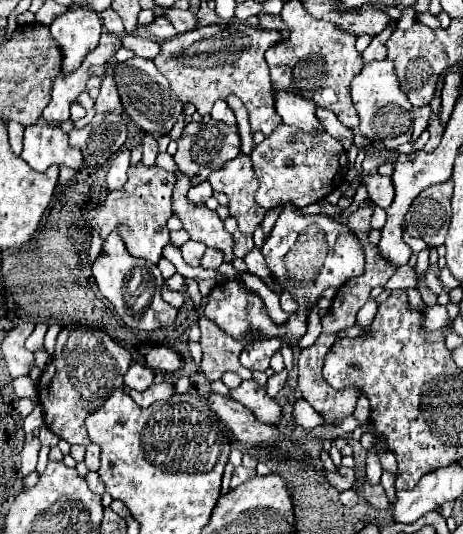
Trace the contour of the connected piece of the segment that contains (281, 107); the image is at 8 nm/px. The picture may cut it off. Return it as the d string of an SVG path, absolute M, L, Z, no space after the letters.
M272 89L272 93L274 93L276 113L282 117L282 121L286 125L296 125L298 129L302 129L310 135L318 135L324 131L314 115L316 103L312 103L300 95L294 95L290 91Z

